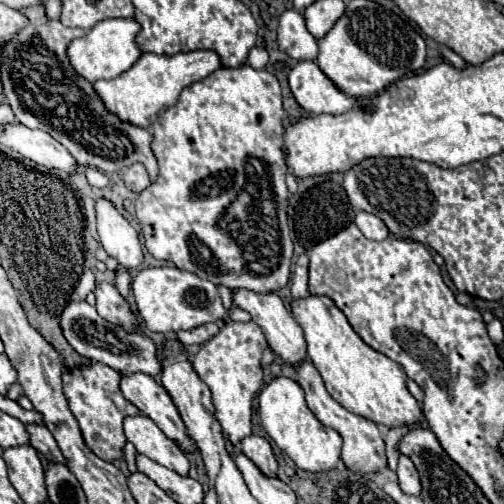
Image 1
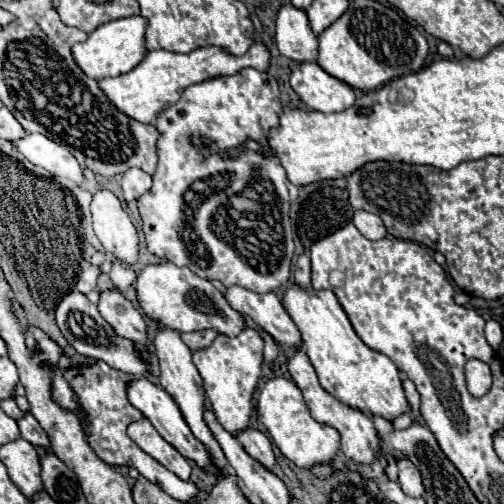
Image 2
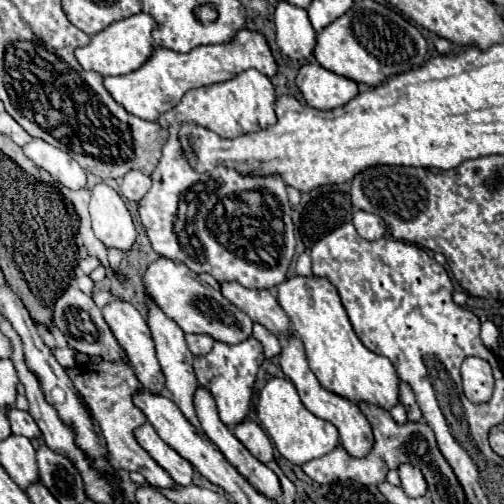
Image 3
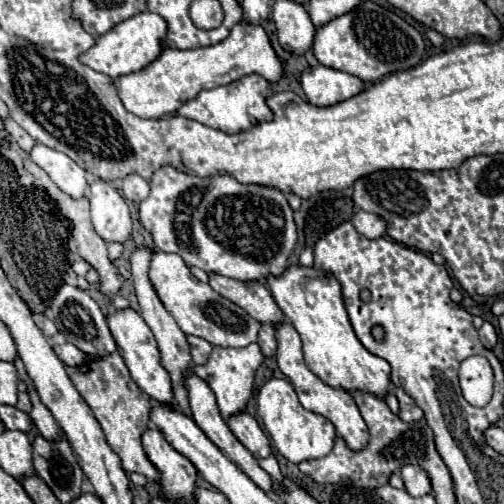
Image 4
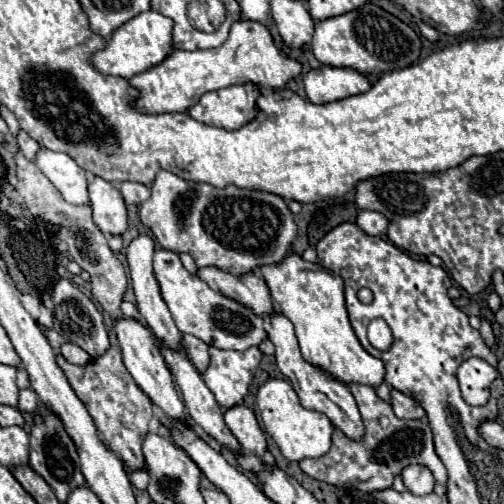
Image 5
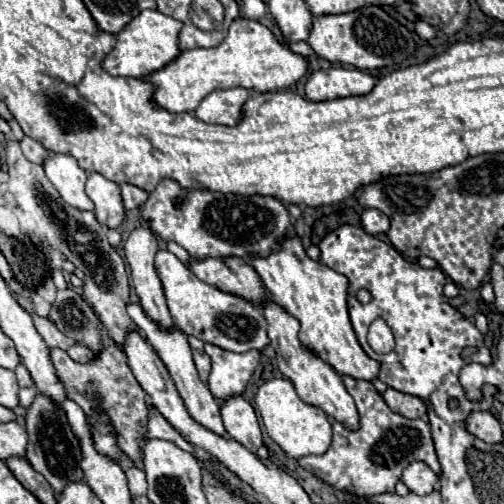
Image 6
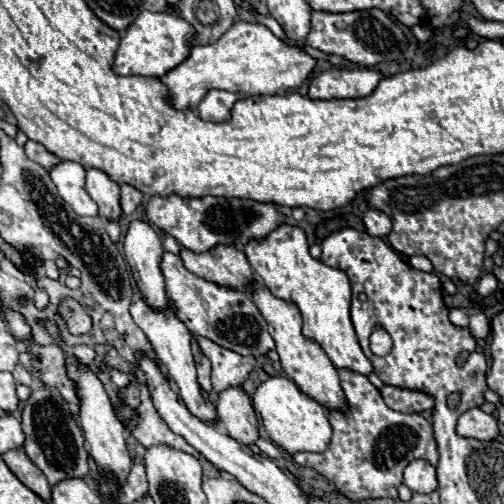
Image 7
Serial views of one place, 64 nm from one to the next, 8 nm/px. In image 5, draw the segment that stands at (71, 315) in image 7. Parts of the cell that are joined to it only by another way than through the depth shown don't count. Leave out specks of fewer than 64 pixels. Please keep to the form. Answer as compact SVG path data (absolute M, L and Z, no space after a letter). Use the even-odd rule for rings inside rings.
M58 278L56 284L54 284L54 310L52 310L52 316L54 316L54 330L58 334L62 334L64 338L68 338L70 342L78 344L80 348L84 348L92 358L102 356L108 350L110 340L108 340L108 334L106 334L106 326L102 322L100 310L96 308L96 304L88 296L84 296L82 290L78 290L66 278Z

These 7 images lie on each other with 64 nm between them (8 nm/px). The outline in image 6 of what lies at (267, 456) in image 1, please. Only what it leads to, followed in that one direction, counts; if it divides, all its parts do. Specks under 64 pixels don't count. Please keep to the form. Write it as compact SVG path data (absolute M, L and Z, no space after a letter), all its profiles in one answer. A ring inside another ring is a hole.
M230 396L222 402L220 414L230 438L234 438L252 452L262 446L262 432L258 426L258 418L248 400L244 400L242 396Z

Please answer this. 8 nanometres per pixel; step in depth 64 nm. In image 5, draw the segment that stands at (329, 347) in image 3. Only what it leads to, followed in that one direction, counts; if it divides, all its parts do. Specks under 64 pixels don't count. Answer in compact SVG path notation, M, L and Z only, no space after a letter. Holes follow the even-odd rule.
M288 252L282 262L260 266L260 274L264 276L274 306L280 314L284 314L296 326L296 336L300 342L302 356L330 372L340 382L358 382L378 386L384 380L384 362L370 356L362 344L358 342L344 302L344 280L334 272L322 268L320 264L306 262L300 254Z

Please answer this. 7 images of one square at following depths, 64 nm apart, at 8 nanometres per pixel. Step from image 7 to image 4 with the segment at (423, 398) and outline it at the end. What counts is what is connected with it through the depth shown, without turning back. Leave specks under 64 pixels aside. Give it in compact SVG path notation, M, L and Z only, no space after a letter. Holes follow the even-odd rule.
M396 388L394 390L398 402L400 402L400 410L398 410L398 418L402 418L404 422L416 422L424 416L424 412L418 408L418 404L402 390L402 388Z

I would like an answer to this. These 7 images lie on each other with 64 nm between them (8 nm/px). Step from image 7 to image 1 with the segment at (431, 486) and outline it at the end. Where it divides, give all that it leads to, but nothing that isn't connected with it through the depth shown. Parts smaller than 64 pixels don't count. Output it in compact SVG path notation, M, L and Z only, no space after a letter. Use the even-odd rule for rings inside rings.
M400 456L398 460L398 480L400 480L400 488L404 494L412 494L412 496L420 496L420 478L418 478L418 470L414 468L412 460L408 456Z

